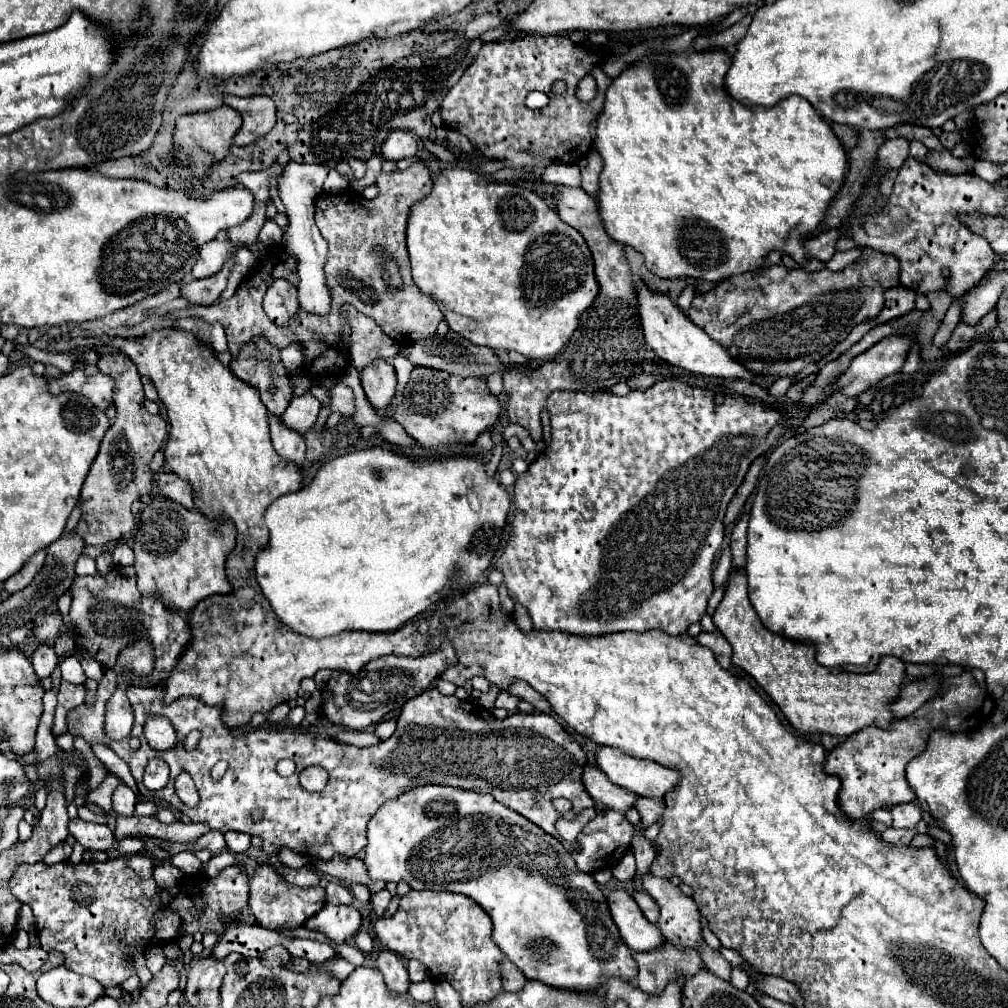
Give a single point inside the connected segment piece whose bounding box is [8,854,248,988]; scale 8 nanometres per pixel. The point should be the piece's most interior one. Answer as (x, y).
(91, 911)

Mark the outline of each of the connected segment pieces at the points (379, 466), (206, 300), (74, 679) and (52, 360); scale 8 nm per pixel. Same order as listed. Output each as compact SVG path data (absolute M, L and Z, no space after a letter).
M384 448L360 450L330 460L308 486L276 498L266 508L270 540L256 552L254 570L276 618L296 634L320 640L344 630L394 632L438 600L464 592L488 570L508 510L508 492L486 476L476 458L416 462Z
M236 252L226 258L226 262L224 262L224 266L222 266L222 270L218 274L184 284L180 296L190 300L192 304L204 304L204 306L214 304L218 300L218 296L226 290L228 276L230 276L234 264L236 264Z
M68 656L64 660L60 660L60 672L62 672L62 678L66 682L72 682L72 684L84 684L86 682L86 674L80 666L80 660L76 656Z
M16 345L16 349L21 349L24 353L36 362L41 362L43 364L48 364L57 367L63 372L71 372L71 369L76 360L84 356L84 352L74 352L74 353L49 353L44 350L40 350L34 346L29 345Z

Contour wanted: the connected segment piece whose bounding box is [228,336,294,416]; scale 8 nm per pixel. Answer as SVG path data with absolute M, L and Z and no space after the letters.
M260 336L260 338L252 338L252 342L246 342L240 352L236 356L232 356L230 360L230 370L244 382L248 382L250 386L254 386L260 392L260 398L264 402L264 406L268 408L270 414L278 416L284 412L284 408L288 408L290 400L292 400L292 378L290 372L284 368L282 358L280 358L280 348L272 346L268 342L268 338Z

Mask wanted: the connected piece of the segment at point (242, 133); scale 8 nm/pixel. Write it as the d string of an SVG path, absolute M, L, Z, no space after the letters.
M226 96L224 104L236 108L242 116L242 128L234 138L236 146L248 146L256 142L256 138L268 134L276 124L276 106L268 96L252 96L252 98Z

